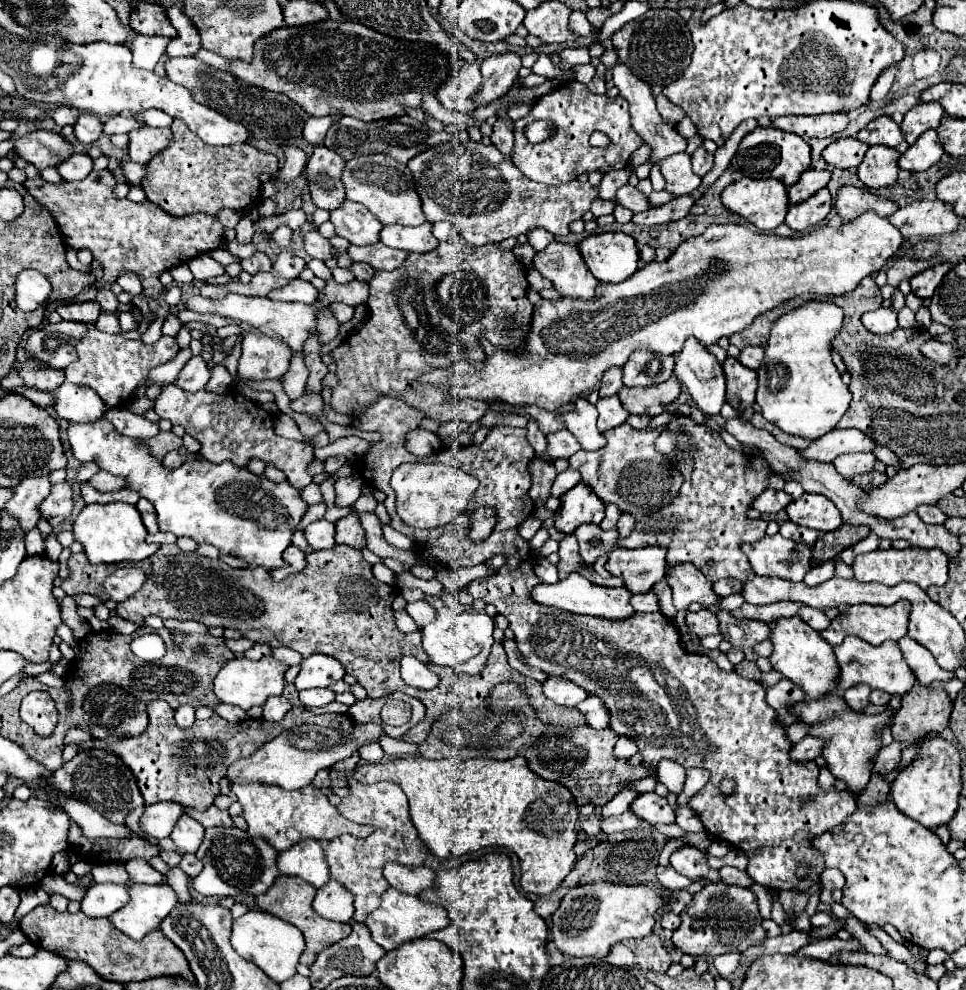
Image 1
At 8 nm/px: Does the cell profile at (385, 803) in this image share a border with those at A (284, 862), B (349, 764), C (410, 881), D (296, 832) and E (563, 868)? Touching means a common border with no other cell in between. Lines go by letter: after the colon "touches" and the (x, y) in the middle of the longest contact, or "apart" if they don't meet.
A: touches (326, 861)
B: apart
C: touches (396, 863)
D: touches (349, 833)
E: touches (408, 807)

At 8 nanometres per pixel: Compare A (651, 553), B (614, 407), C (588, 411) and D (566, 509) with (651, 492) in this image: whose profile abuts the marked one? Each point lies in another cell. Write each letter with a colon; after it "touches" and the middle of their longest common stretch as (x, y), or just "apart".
A: apart
B: touches (614, 427)
C: touches (597, 448)
D: touches (593, 492)

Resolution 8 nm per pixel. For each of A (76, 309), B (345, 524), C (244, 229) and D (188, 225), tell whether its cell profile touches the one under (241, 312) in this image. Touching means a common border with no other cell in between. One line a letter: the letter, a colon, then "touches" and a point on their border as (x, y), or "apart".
A: apart
B: apart
C: apart
D: apart

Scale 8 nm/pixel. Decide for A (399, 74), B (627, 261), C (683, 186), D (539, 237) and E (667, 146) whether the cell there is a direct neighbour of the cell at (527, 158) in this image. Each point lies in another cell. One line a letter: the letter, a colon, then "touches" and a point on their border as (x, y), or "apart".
A: apart
B: apart
C: apart
D: apart
E: touches (630, 119)

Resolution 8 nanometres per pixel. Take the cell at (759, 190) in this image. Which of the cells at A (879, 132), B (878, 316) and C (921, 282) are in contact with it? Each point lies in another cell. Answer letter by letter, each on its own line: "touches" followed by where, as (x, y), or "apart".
A: apart
B: apart
C: apart

